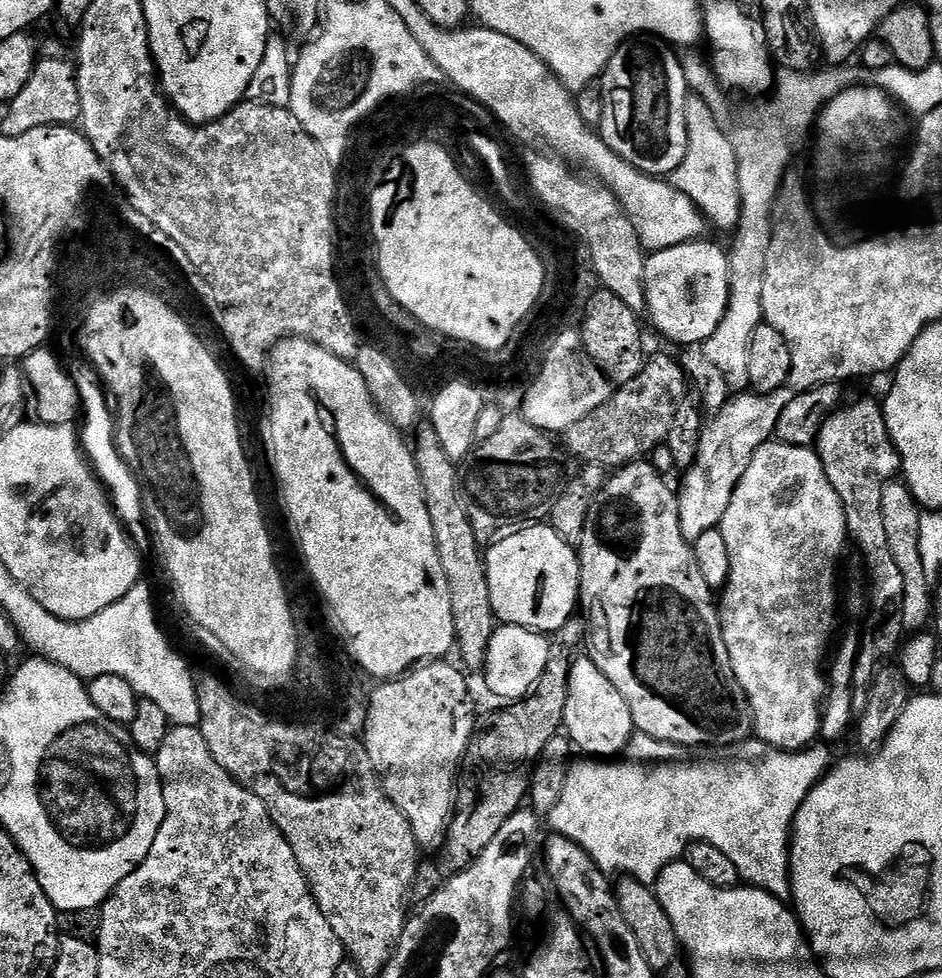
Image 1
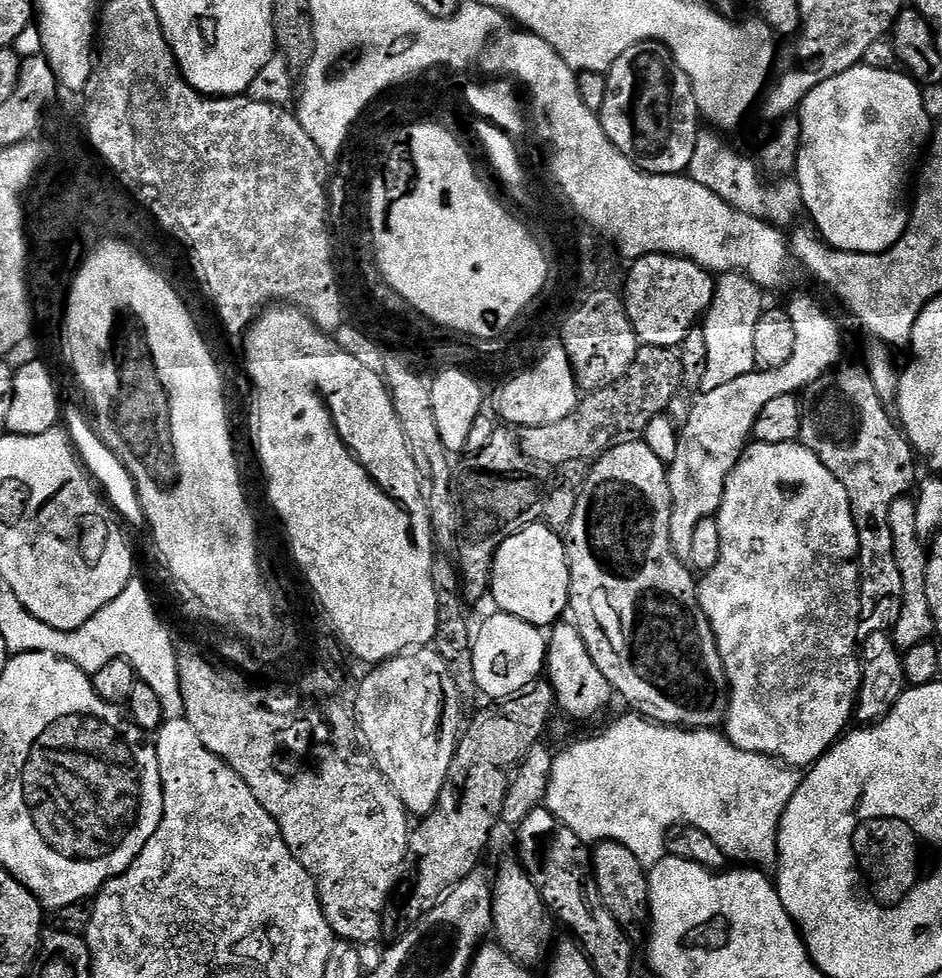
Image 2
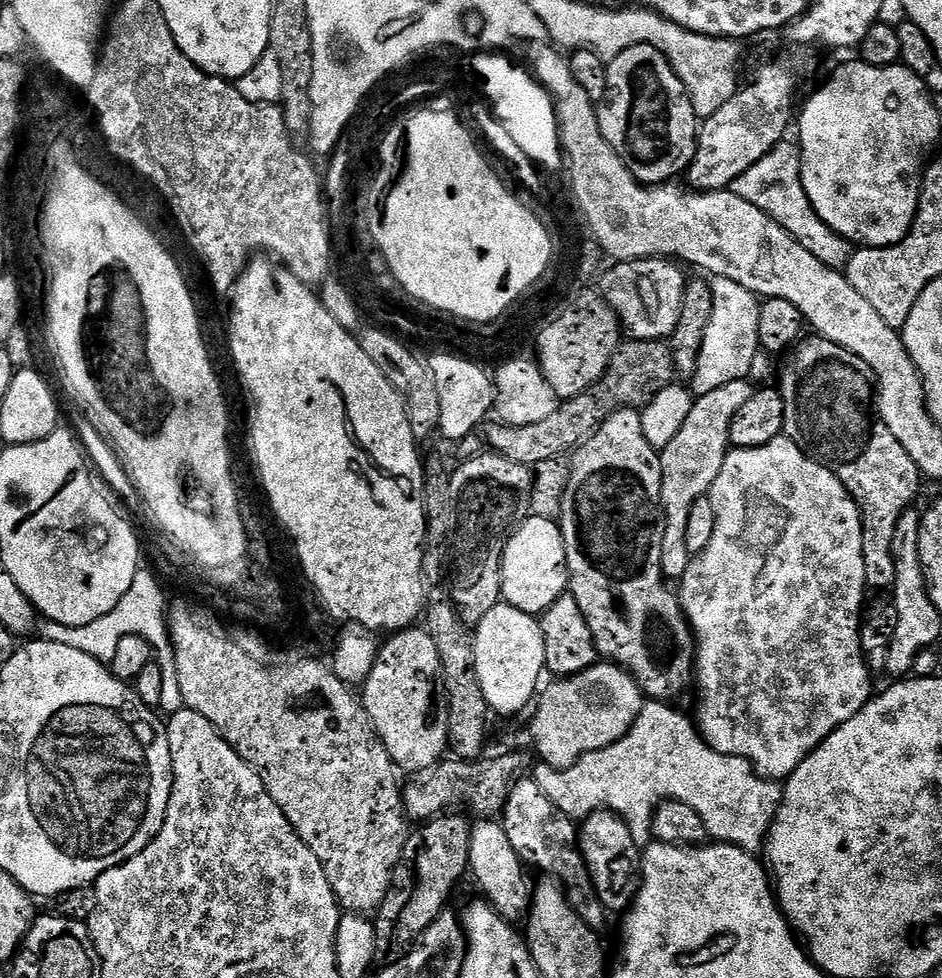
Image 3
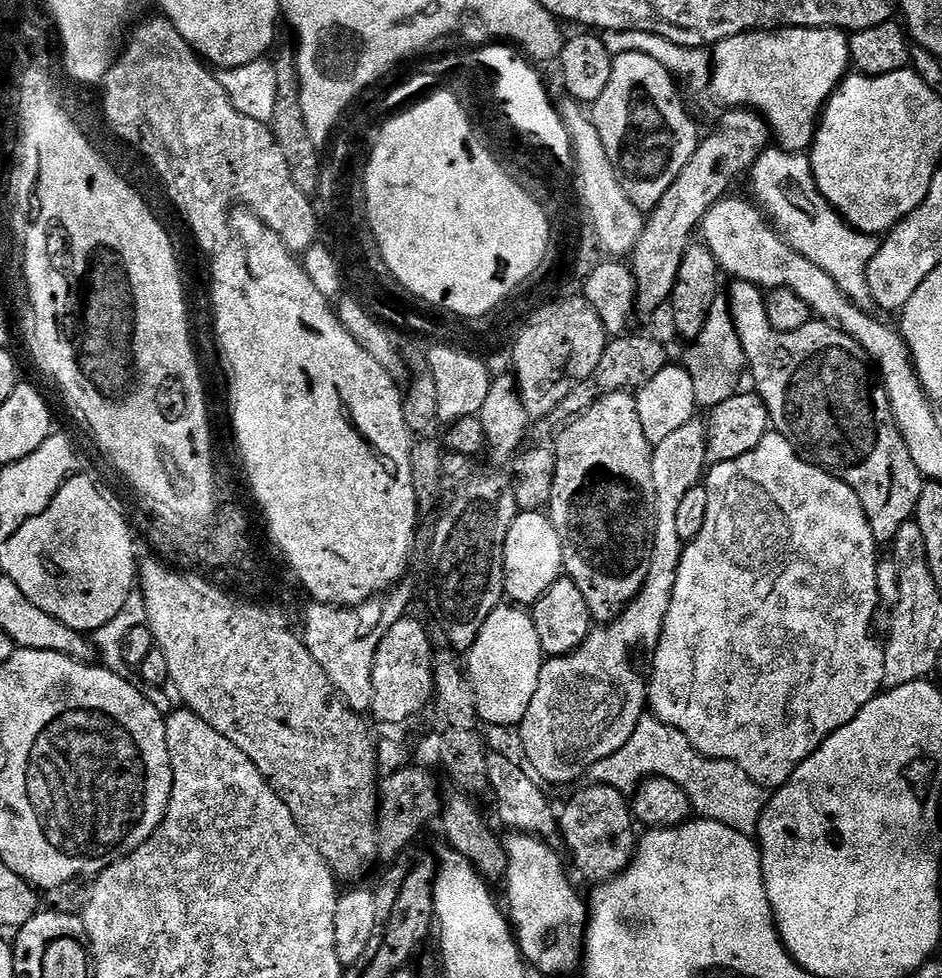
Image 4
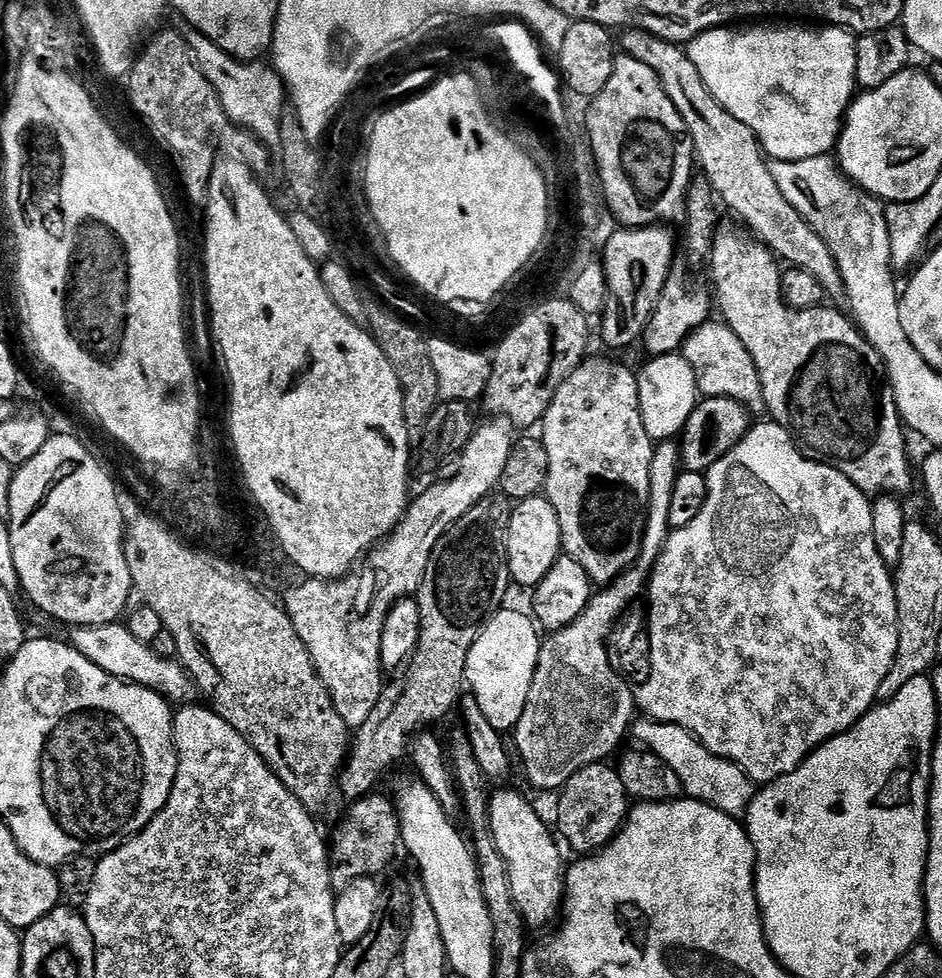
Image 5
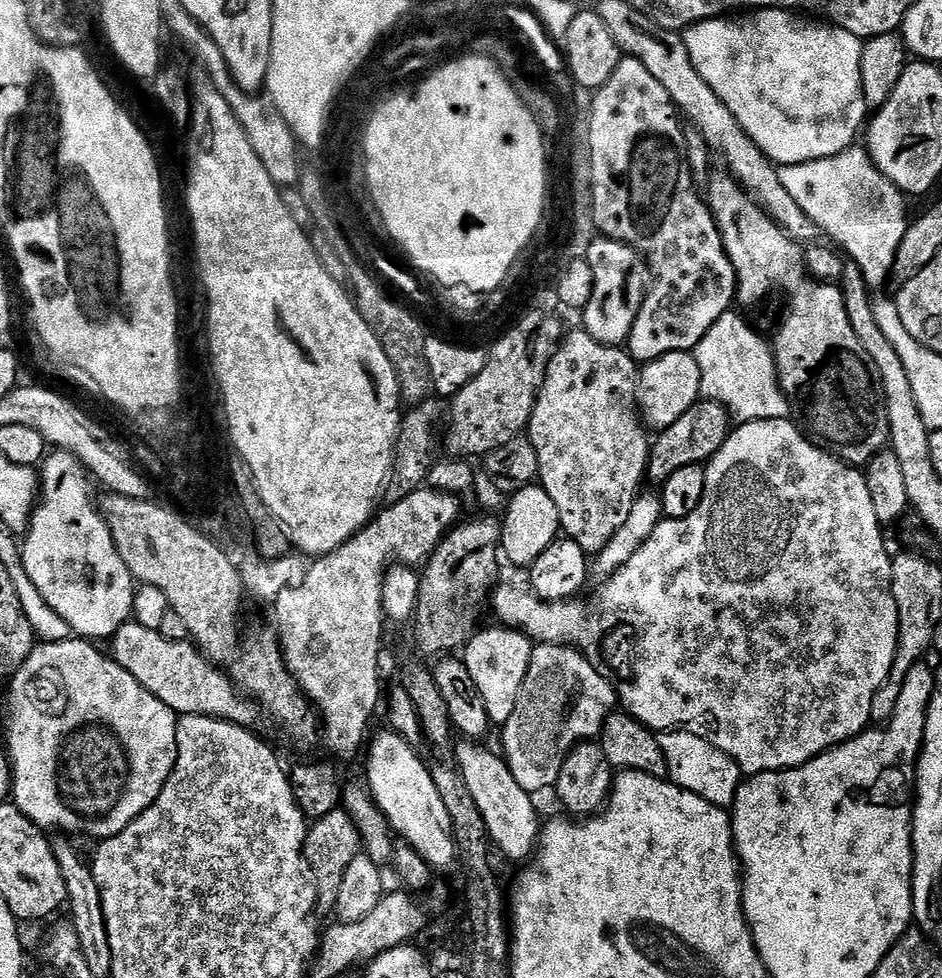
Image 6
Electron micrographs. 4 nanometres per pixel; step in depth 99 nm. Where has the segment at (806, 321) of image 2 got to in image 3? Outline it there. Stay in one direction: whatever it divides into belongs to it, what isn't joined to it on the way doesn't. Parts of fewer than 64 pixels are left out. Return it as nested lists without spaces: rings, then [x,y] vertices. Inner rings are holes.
[[[748,380],[726,382],[726,386],[718,386],[718,390],[710,390],[710,394],[696,396],[692,401],[690,418],[674,442],[660,452],[660,465],[664,481],[662,482],[662,502],[666,517],[666,534],[664,535],[664,575],[669,581],[679,582],[684,579],[688,565],[692,563],[693,553],[686,544],[686,524],[690,522],[690,512],[694,504],[705,499],[712,491],[712,483],[722,470],[722,462],[730,451],[728,432],[734,418],[754,393]]]

